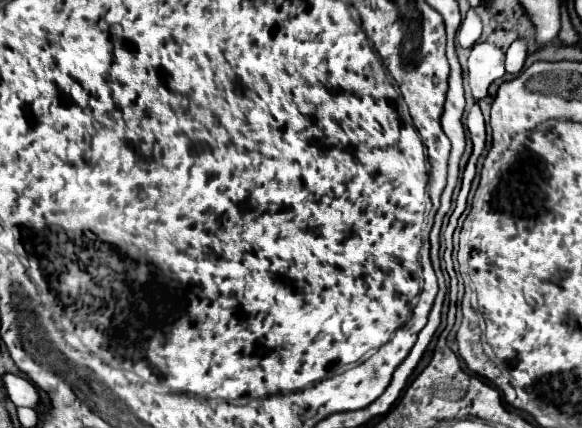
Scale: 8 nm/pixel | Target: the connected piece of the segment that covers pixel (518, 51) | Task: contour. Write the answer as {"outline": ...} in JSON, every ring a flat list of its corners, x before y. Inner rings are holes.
{"outline":[[516,40,514,46,510,46,506,52,506,72,518,74,522,70,524,60,526,60,526,44,524,40]]}

